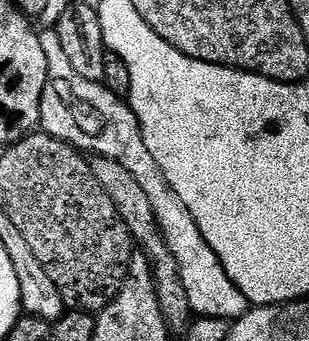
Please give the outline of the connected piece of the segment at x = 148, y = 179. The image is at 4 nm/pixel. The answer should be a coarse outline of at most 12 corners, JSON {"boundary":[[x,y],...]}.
{"boundary":[[43,29],[41,129],[116,160],[152,200],[191,315],[244,317],[192,212],[102,82],[84,80]]}

